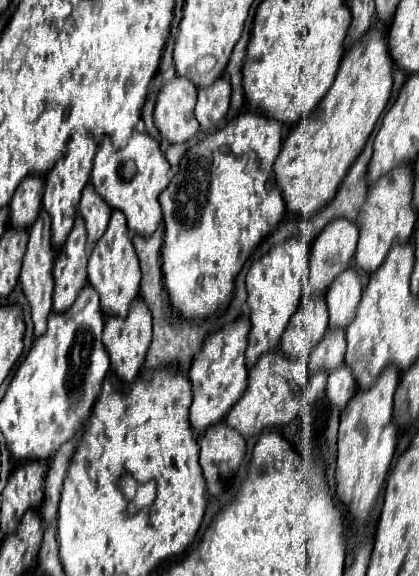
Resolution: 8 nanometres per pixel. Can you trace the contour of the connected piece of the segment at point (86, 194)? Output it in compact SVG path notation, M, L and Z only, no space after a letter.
M88 183L82 191L82 199L80 199L80 207L78 207L80 215L84 217L86 223L86 231L88 231L88 245L92 247L106 231L112 207L106 205L106 201L100 199L100 195L94 191L94 185Z

